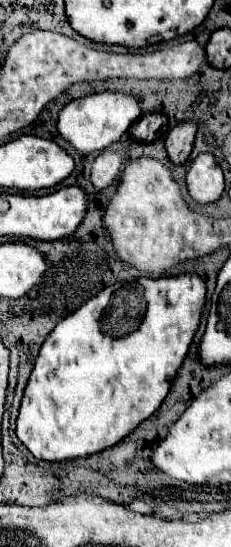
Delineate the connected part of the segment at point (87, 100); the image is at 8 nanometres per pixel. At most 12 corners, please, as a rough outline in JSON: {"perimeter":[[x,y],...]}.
{"perimeter":[[135,96],[69,102],[57,130],[81,154],[117,142],[143,114]]}

